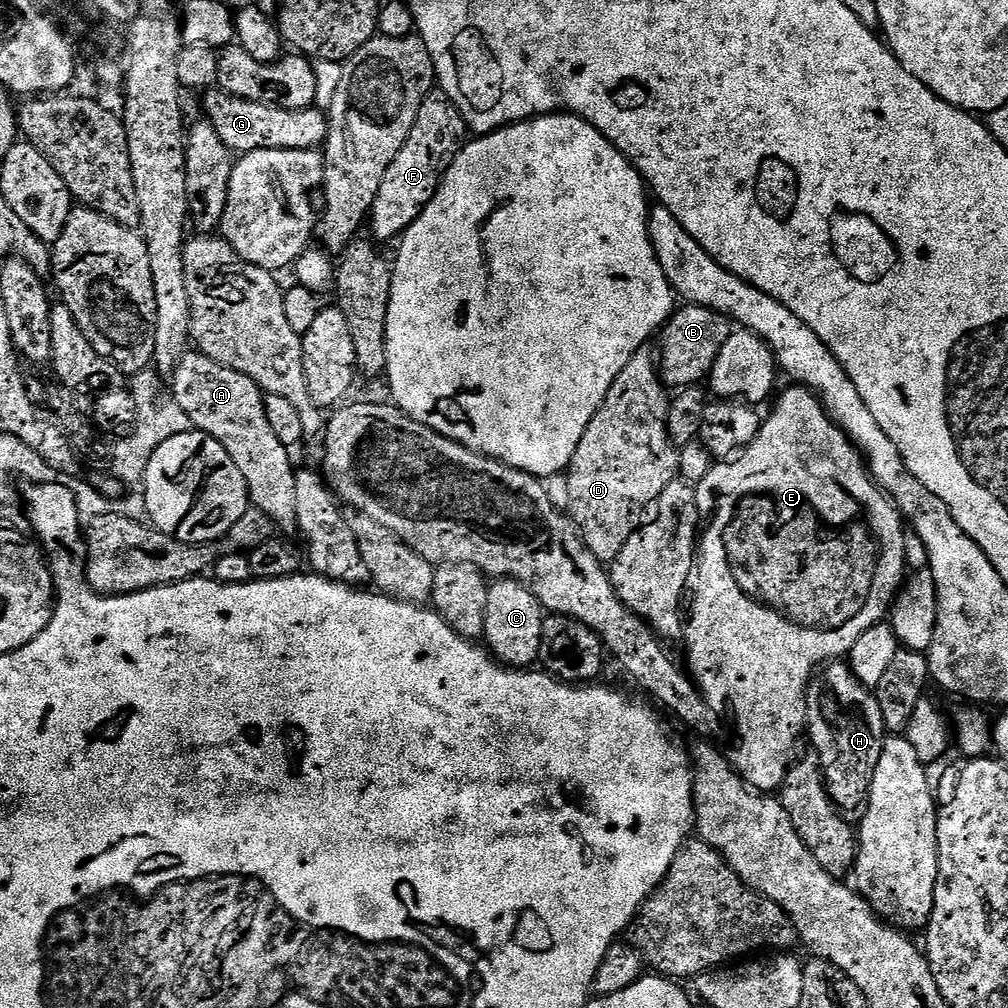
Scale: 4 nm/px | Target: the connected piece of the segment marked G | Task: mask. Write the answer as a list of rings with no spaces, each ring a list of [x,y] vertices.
[[[221,88],[207,89],[202,106],[207,123],[214,126],[223,144],[233,153],[264,149],[319,149],[328,138],[327,113],[319,107],[289,110],[272,104],[238,98]]]

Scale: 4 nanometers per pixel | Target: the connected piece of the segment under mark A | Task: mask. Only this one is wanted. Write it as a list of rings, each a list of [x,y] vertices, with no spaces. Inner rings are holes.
[[[189,350],[179,360],[171,373],[170,392],[176,403],[190,416],[193,429],[205,432],[208,436],[224,444],[224,449],[234,458],[234,466],[242,470],[244,481],[248,487],[248,499],[251,507],[262,509],[281,528],[296,528],[296,481],[297,469],[292,468],[293,453],[282,442],[278,442],[278,434],[274,434],[270,421],[266,418],[264,405],[265,393],[259,385],[244,373],[224,367],[212,361],[199,350]]]

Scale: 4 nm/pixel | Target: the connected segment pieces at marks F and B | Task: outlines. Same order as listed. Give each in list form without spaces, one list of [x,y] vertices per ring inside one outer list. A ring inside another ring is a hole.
[[[433,94],[425,100],[418,110],[414,130],[410,130],[410,138],[406,138],[402,150],[398,150],[398,158],[390,162],[390,170],[386,170],[382,186],[378,186],[378,194],[374,198],[370,213],[370,228],[372,224],[373,232],[371,235],[377,241],[395,241],[420,217],[424,207],[439,190],[444,172],[450,170],[454,158],[460,153],[469,136],[470,129],[464,115],[447,96]]]
[[[690,303],[677,307],[658,336],[658,371],[661,380],[672,390],[699,385],[709,375],[723,343],[733,331],[728,317],[712,308]]]

